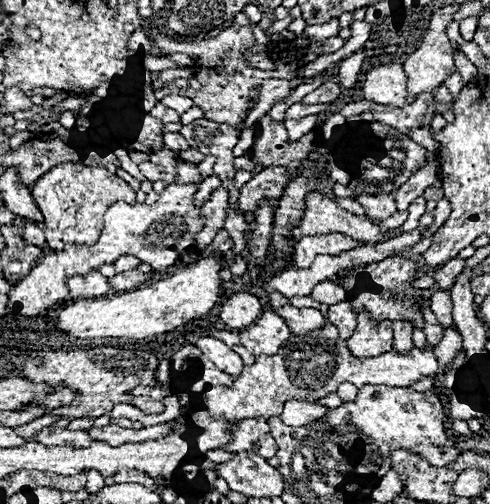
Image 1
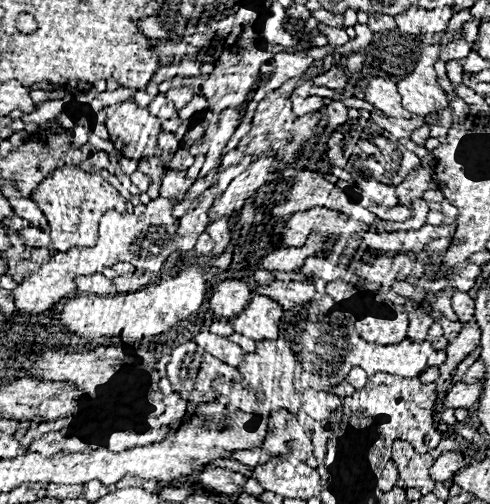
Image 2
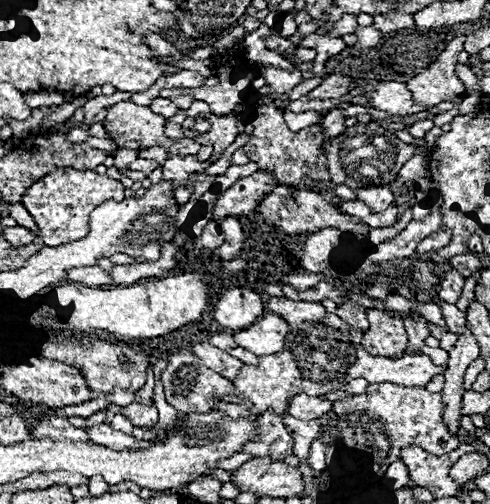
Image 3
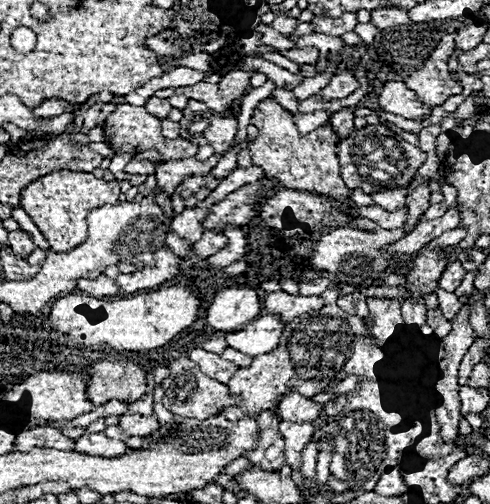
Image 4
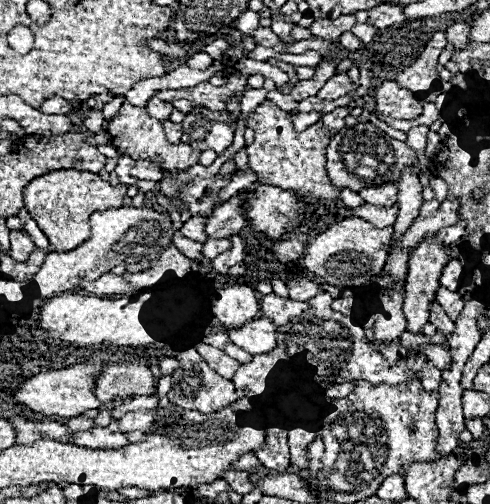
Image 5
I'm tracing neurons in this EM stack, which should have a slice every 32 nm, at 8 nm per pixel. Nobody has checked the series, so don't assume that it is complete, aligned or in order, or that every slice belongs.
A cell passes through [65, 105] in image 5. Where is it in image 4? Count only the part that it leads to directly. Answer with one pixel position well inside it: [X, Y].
[52, 108]

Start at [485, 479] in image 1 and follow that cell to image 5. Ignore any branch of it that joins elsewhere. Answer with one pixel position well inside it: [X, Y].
[472, 472]

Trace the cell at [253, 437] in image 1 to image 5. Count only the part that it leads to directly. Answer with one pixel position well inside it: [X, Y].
[275, 455]

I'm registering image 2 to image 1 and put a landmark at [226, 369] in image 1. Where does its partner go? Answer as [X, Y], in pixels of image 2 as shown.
[229, 360]

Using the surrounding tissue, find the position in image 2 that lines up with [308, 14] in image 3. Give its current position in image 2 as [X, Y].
[319, 2]

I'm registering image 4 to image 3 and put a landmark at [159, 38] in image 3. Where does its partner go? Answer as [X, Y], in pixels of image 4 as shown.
[155, 36]

